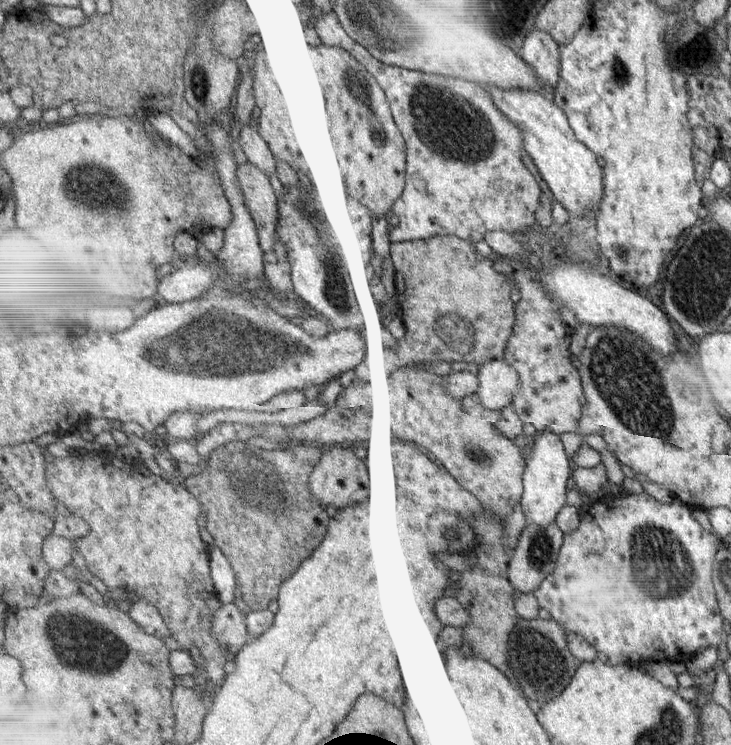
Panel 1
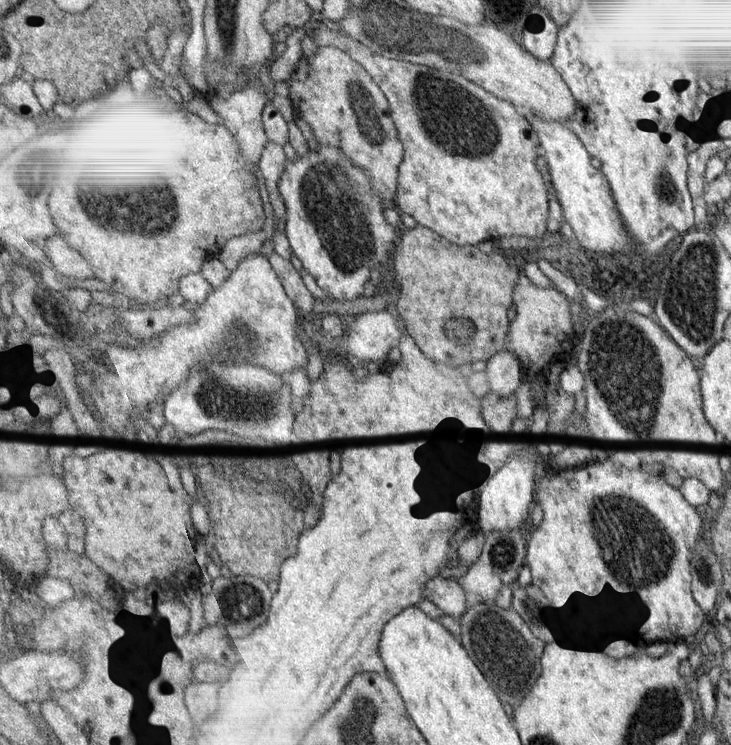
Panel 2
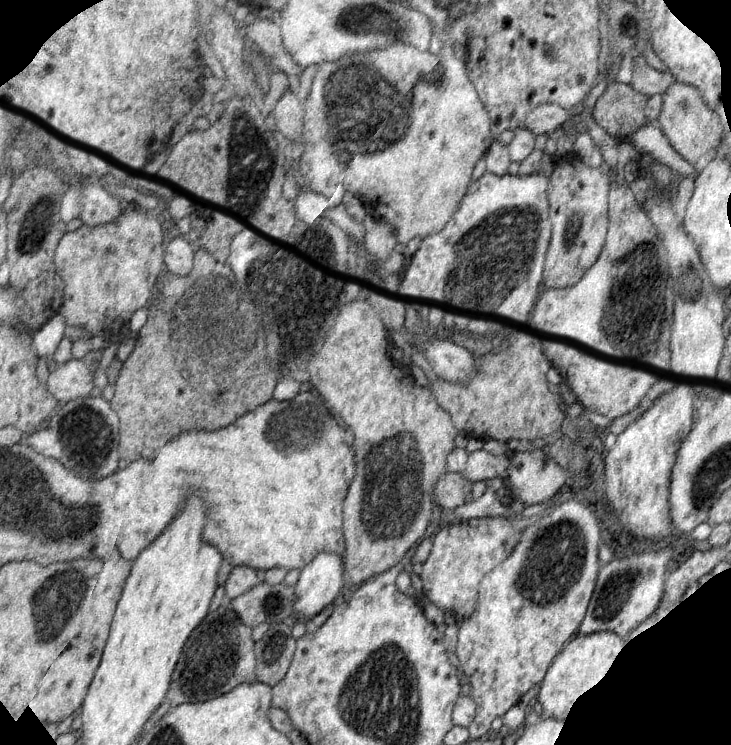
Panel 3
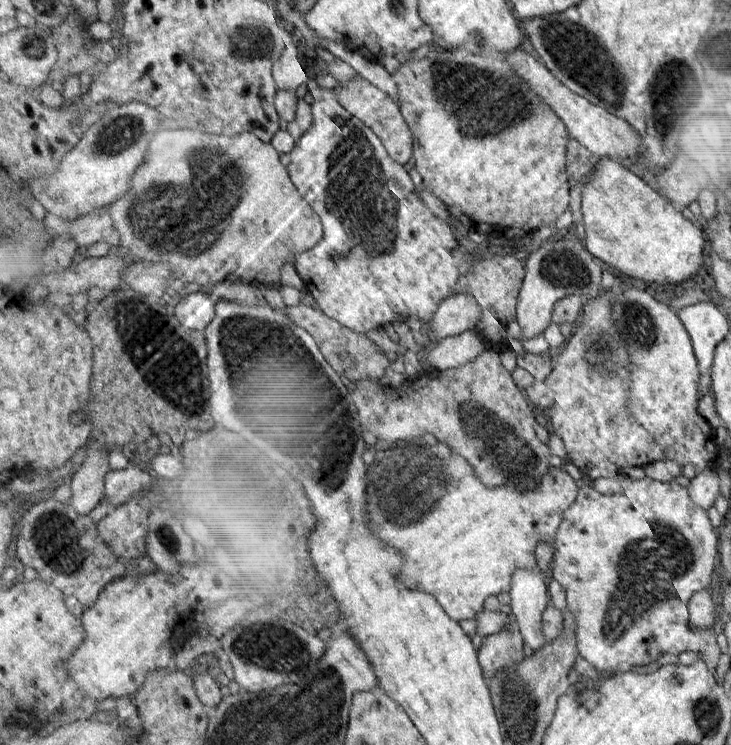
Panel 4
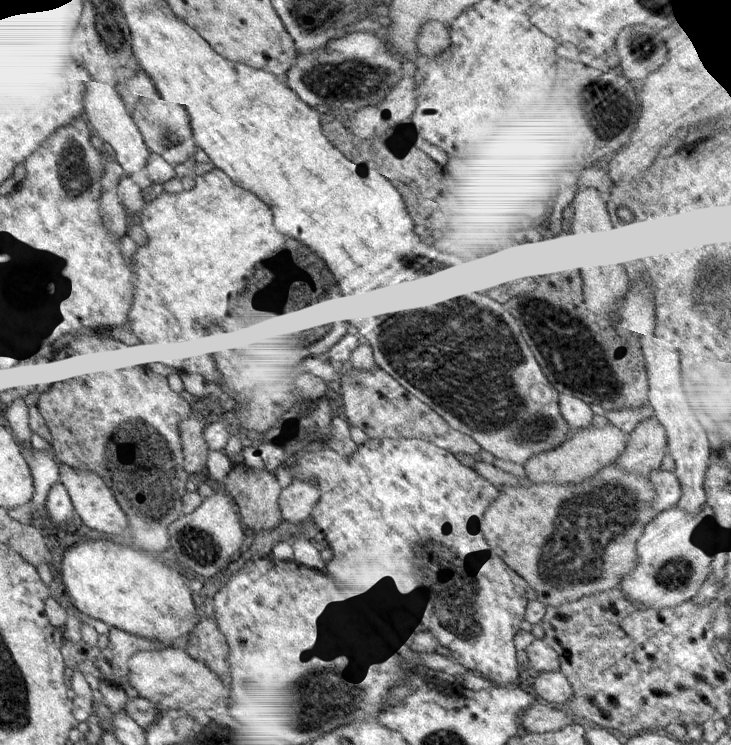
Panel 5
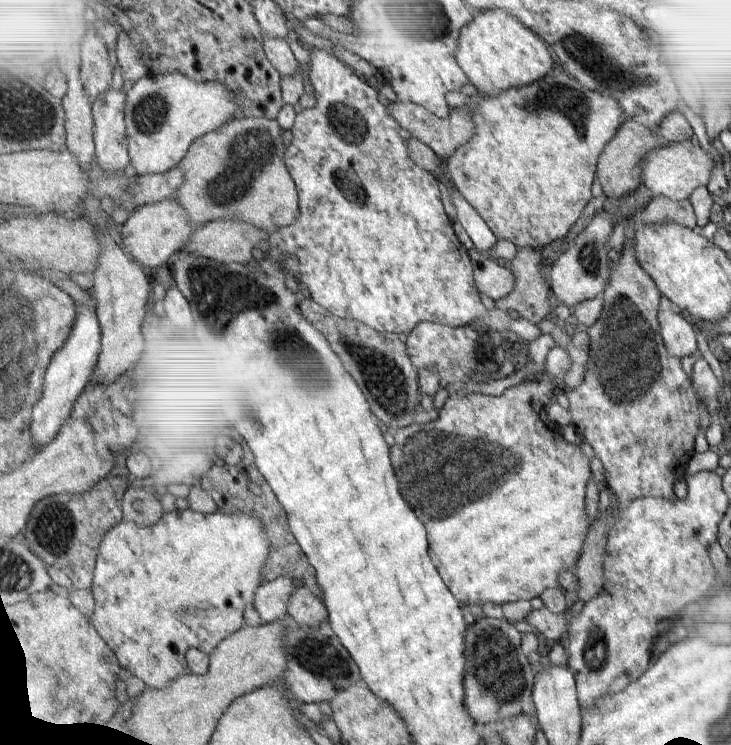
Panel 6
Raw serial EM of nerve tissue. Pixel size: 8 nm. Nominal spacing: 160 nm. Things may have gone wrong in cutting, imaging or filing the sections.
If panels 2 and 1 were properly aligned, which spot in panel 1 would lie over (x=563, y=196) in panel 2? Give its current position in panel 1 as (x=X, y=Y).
(x=567, y=194)

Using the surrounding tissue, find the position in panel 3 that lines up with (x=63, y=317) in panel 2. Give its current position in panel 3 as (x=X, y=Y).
(x=235, y=100)

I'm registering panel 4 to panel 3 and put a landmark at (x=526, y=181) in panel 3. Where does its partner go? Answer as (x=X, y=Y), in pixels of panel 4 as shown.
(x=313, y=142)

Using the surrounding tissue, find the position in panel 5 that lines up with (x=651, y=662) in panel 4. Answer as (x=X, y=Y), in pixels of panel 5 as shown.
(x=26, y=169)

